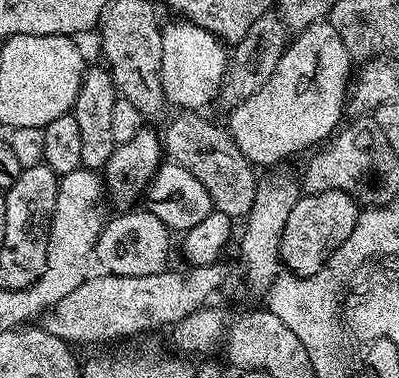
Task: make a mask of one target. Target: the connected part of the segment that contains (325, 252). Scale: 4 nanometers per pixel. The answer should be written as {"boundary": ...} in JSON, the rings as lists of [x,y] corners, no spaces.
{"boundary":[[[340,190],[320,194],[304,193],[293,204],[293,212],[289,212],[289,221],[285,224],[281,242],[282,265],[290,273],[301,277],[313,276],[333,256],[334,250],[348,240],[360,213],[360,203]]]}

